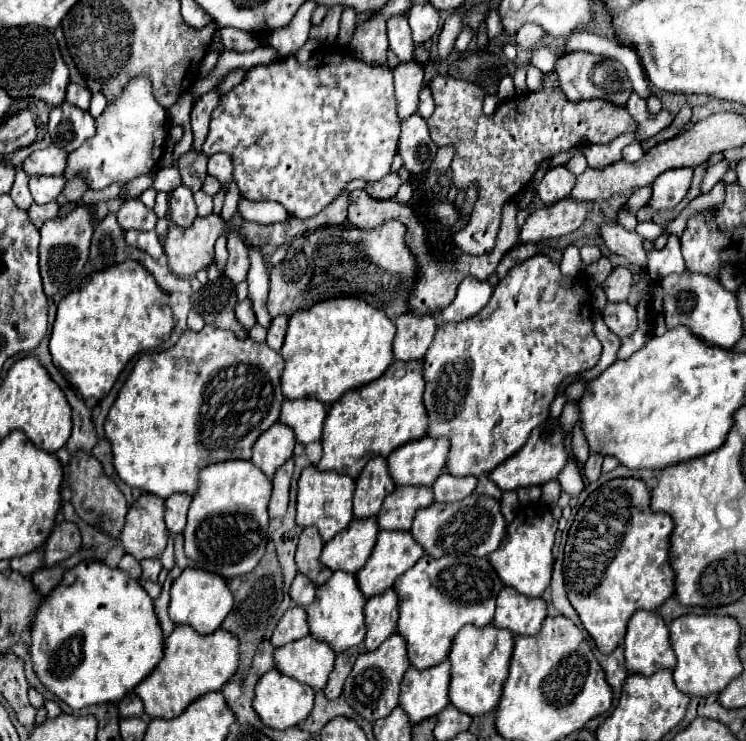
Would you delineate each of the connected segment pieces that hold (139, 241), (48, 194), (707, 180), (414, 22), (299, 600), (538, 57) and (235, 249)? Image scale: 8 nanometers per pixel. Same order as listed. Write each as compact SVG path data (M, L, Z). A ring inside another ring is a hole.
M124 232L124 236L130 246L148 252L154 260L158 260L164 254L164 246L160 244L156 232Z
M32 176L30 178L30 192L36 204L48 204L60 196L64 190L66 180L62 176Z
M716 164L716 166L712 166L712 168L704 174L704 180L702 180L702 194L708 194L708 192L712 190L712 186L720 182L720 178L722 178L724 172L726 172L726 164Z
M428 2L426 4L414 4L408 12L410 16L410 28L412 28L412 40L414 46L424 46L436 30L438 30L438 10L432 8Z
M296 574L294 582L290 586L290 598L292 598L292 602L306 608L314 600L314 594L316 594L314 584L304 574Z
M534 48L530 52L530 58L528 58L528 62L532 66L536 66L544 74L548 74L548 72L554 70L556 60L558 60L558 52L552 50L552 48Z
M232 232L228 236L228 264L224 270L224 276L228 276L234 284L244 282L246 274L250 270L250 256L248 256L248 248L244 246L244 242L240 242L238 234Z

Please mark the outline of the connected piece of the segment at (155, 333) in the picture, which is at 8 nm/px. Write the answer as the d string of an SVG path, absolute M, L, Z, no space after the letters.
M124 260L108 270L100 270L92 274L84 286L70 292L58 304L58 314L56 314L52 334L50 334L50 344L48 344L54 366L72 386L76 386L82 398L102 400L104 396L108 396L114 382L118 380L118 374L124 370L124 366L132 356L148 348L156 348L158 344L170 338L174 316L166 302L168 302L168 296L160 290L154 276L136 260Z

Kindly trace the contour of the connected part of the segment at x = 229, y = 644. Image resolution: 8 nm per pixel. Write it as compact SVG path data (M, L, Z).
M178 624L174 632L164 640L164 656L152 676L146 676L144 682L140 682L134 692L144 704L146 716L150 720L154 718L176 718L184 708L200 698L204 692L220 690L230 676L236 672L238 664L238 652L236 652L236 638L228 636L222 628L208 636L198 636L190 626Z

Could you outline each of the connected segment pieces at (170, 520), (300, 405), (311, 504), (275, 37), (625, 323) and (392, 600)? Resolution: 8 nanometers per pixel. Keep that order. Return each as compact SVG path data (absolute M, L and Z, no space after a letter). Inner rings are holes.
M174 494L170 498L166 498L164 506L166 506L166 512L164 512L164 522L166 522L166 528L174 534L182 532L184 526L186 526L186 512L188 512L188 506L190 506L190 496L188 494Z
M300 398L300 400L282 402L278 422L290 426L300 444L310 444L320 440L324 418L326 418L326 410L322 402L314 398Z
M308 466L302 470L296 492L296 524L302 528L316 526L322 540L328 542L340 530L344 530L352 520L352 496L354 496L354 480L350 476L342 476L338 472L322 472L316 466Z
M306 2L300 12L296 12L296 16L292 18L292 22L280 30L274 30L268 36L268 44L280 54L280 58L288 58L294 56L296 50L300 50L304 46L304 42L308 40L308 30L310 30L310 16L314 12L316 4Z
M628 302L622 304L606 304L602 318L606 326L620 338L632 334L636 330L636 308L630 306Z
M388 588L380 596L368 598L364 606L364 618L366 618L366 640L364 648L368 652L376 650L388 636L396 632L396 620L398 620L398 598L396 590Z

